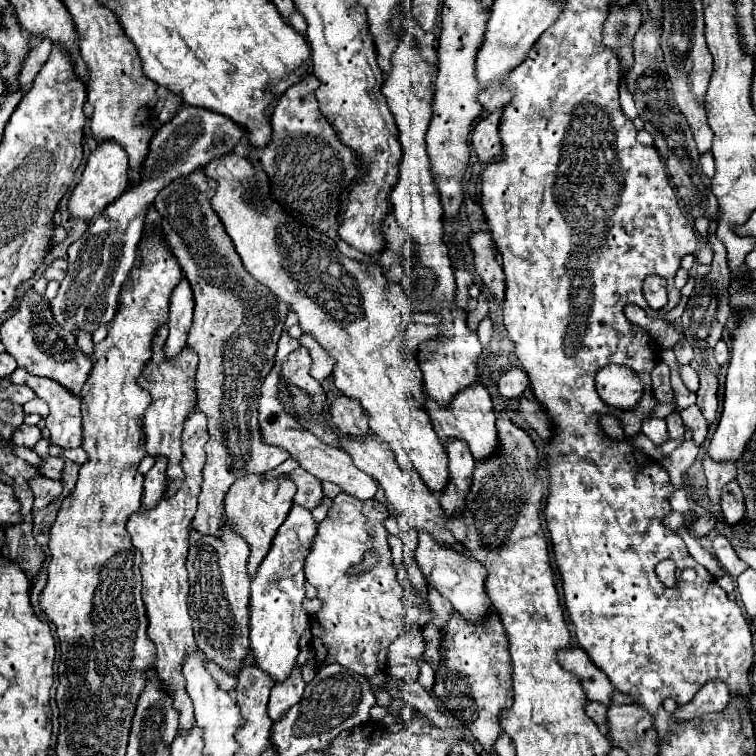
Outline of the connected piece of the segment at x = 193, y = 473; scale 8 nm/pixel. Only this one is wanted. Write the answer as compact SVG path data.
M193 409L193 413L185 421L183 431L183 471L185 479L179 487L179 491L173 497L165 497L159 501L159 505L151 511L133 513L127 531L131 535L131 543L135 549L141 551L141 577L143 577L143 603L147 609L147 635L157 647L157 661L155 671L161 681L161 689L169 693L173 699L173 707L179 713L179 731L191 731L195 725L193 717L193 703L185 691L185 679L181 673L183 657L197 649L191 629L191 619L187 613L187 595L189 595L189 575L185 569L187 553L189 553L189 523L197 511L197 495L201 487L201 469L205 463L205 451L203 445L207 441L207 421L205 415Z

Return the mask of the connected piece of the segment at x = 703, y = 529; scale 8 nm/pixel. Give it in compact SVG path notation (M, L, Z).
M707 513L707 515L701 515L701 517L693 523L691 531L693 531L695 537L701 537L701 535L707 535L713 527L715 527L715 517L713 517L711 513Z

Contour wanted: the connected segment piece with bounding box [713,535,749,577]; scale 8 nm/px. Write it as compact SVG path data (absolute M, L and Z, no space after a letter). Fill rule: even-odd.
M715 535L713 539L713 551L715 551L715 557L719 559L719 563L723 565L723 569L731 575L731 577L739 577L749 565L743 563L739 559L739 555L733 551L729 539L725 535Z

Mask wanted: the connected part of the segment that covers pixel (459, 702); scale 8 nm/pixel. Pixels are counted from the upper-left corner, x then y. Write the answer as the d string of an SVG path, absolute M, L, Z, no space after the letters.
M453 613L443 635L439 675L433 693L443 705L473 733L487 753L495 753L495 741L501 735L501 713L511 707L511 657L503 625L497 617L489 617L483 625L467 625Z

